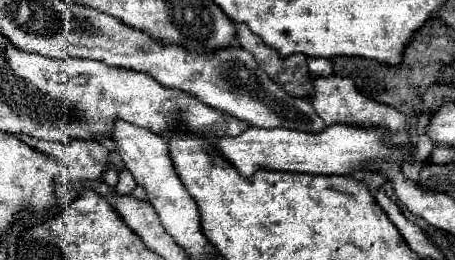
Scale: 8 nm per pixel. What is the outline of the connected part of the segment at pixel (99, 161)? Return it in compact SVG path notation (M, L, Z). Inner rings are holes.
M19 135L19 139L23 143L27 143L29 147L55 155L65 165L65 177L71 181L101 179L105 163L109 161L107 159L109 151L91 139L87 139L87 141L71 139L71 143L41 141L41 139L33 139L29 135Z

